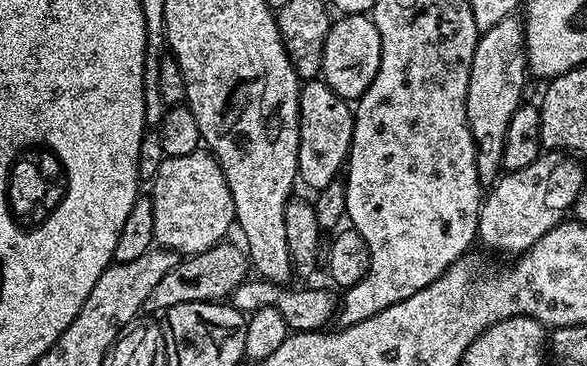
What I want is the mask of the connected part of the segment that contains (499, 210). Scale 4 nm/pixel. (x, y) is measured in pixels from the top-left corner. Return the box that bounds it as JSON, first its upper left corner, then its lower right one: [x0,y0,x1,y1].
[477,151,570,255]

